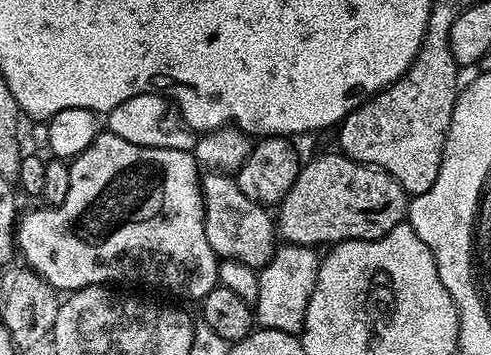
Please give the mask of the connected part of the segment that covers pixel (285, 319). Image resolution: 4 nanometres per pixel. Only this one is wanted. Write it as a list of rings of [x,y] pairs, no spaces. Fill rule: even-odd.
[[[283,243],[273,253],[268,264],[258,270],[259,299],[254,310],[256,322],[262,328],[294,335],[300,332],[305,325],[307,303],[318,282],[320,258],[320,254],[312,246]]]

